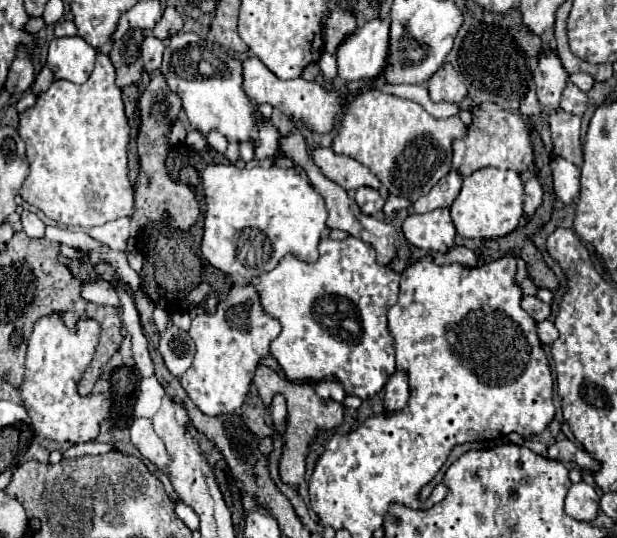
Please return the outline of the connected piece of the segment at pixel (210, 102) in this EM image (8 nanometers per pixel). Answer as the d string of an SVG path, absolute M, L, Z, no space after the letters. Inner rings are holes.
M180 32L166 40L160 74L166 78L170 90L174 90L174 94L182 98L182 108L186 110L186 116L196 130L200 130L202 134L208 134L210 130L218 130L228 140L236 140L236 142L258 140L256 158L274 158L276 166L294 166L292 160L288 160L286 156L278 152L280 134L270 124L270 120L266 120L262 126L256 126L252 102L242 90L240 60L228 56L218 46L202 40L200 36L192 32ZM186 52L188 52L188 58L186 58ZM206 68L226 68L226 70L224 72L218 70L214 74L210 72L206 76L204 74Z

